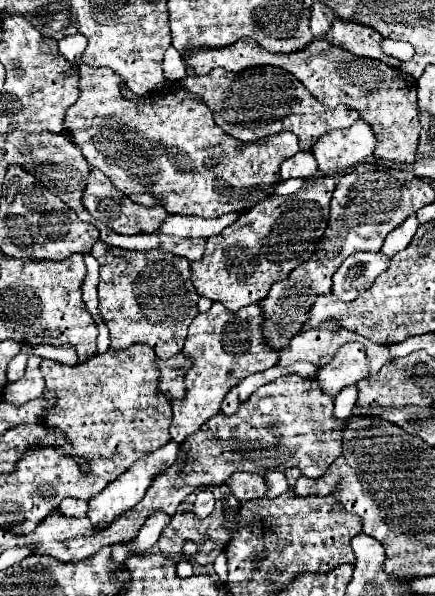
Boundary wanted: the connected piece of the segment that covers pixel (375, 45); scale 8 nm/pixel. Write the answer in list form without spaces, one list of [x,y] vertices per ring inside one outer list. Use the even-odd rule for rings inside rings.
[[[335,19],[333,27],[329,29],[329,33],[325,37],[329,37],[331,43],[337,43],[337,45],[345,47],[359,57],[379,59],[379,61],[383,61],[391,67],[401,65],[399,59],[383,53],[383,49],[381,49],[383,37],[371,27],[365,27],[365,25],[359,25],[359,23],[341,23],[339,19]]]

